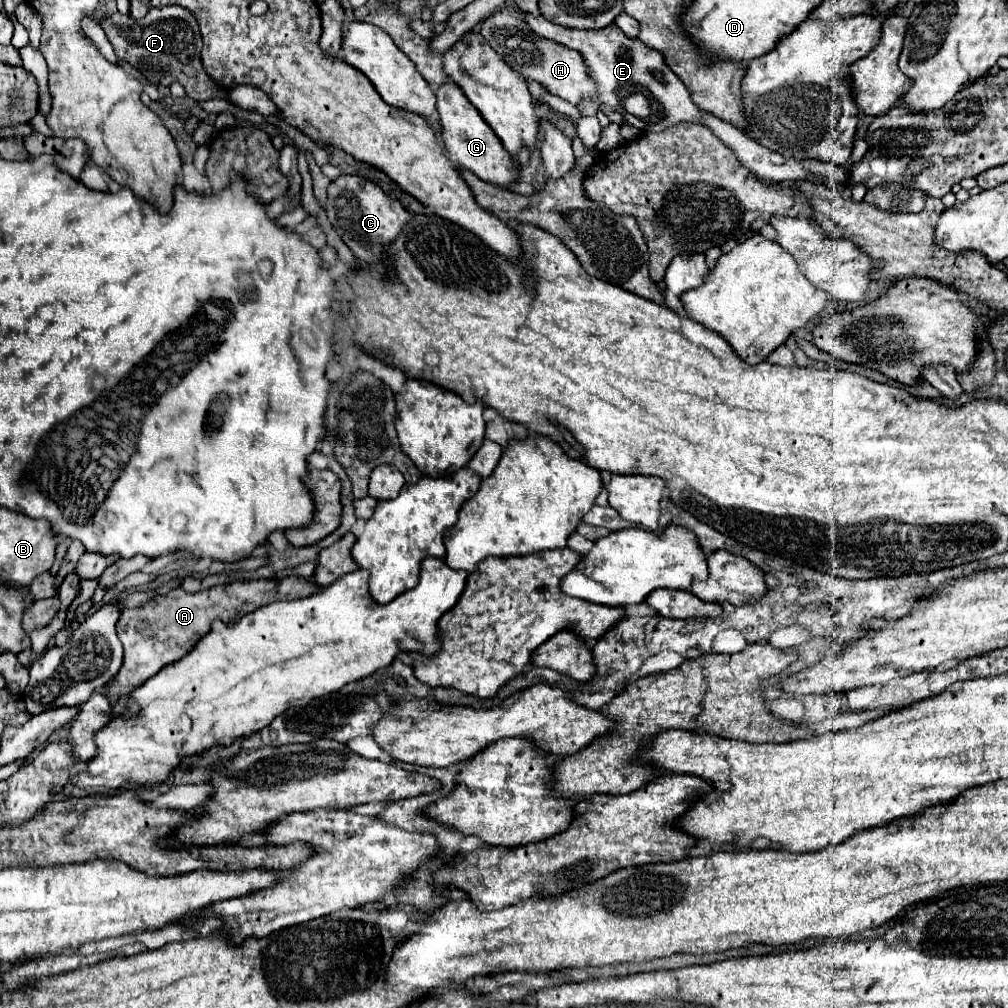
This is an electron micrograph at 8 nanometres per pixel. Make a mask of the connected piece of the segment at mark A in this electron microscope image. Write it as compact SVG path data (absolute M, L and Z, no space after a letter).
M290 575L284 579L236 581L230 585L212 587L198 593L186 593L184 589L174 589L168 595L156 597L154 601L146 603L144 607L124 609L116 623L118 637L124 645L124 665L122 665L122 671L112 679L108 687L108 693L106 693L108 699L112 701L112 705L118 705L146 679L154 677L162 667L182 659L202 639L202 635L210 631L212 617L220 617L220 621L232 623L244 617L246 613L252 613L258 607L268 605L272 601L300 599L300 597L314 595L318 591L322 591L322 587L316 585L314 581Z

